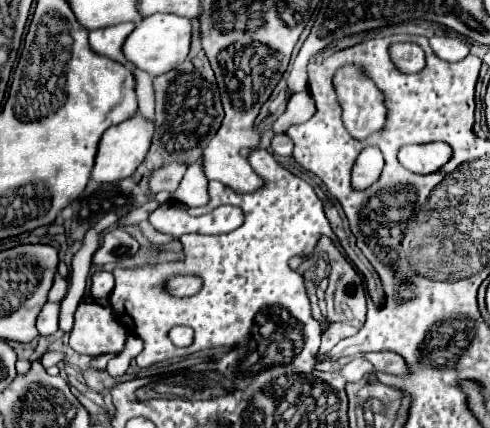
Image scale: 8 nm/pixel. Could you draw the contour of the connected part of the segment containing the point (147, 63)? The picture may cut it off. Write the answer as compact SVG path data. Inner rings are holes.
M153 14L143 18L137 28L127 36L123 44L123 54L131 68L143 70L151 76L161 76L173 68L177 68L185 56L189 54L191 44L191 22L189 18L181 18L175 14Z

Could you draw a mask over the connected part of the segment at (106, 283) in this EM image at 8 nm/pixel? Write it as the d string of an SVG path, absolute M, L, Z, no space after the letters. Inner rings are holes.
M105 270L93 272L89 280L91 280L91 284L89 284L91 296L99 298L99 296L109 296L111 294L111 290L113 290L113 274L111 272L105 272Z

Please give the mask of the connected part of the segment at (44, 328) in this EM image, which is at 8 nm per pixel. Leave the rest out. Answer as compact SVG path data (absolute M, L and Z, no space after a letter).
M47 302L37 318L37 330L41 336L51 336L55 334L57 328L57 320L59 320L59 304L51 304Z

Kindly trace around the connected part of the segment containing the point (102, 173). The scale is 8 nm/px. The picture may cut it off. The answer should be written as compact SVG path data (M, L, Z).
M141 114L133 116L131 120L125 120L123 124L111 126L99 142L99 152L95 156L91 180L95 180L95 182L117 182L117 180L123 180L127 176L133 176L133 172L143 162L143 158L149 150L151 136L153 136L153 124L147 122Z

